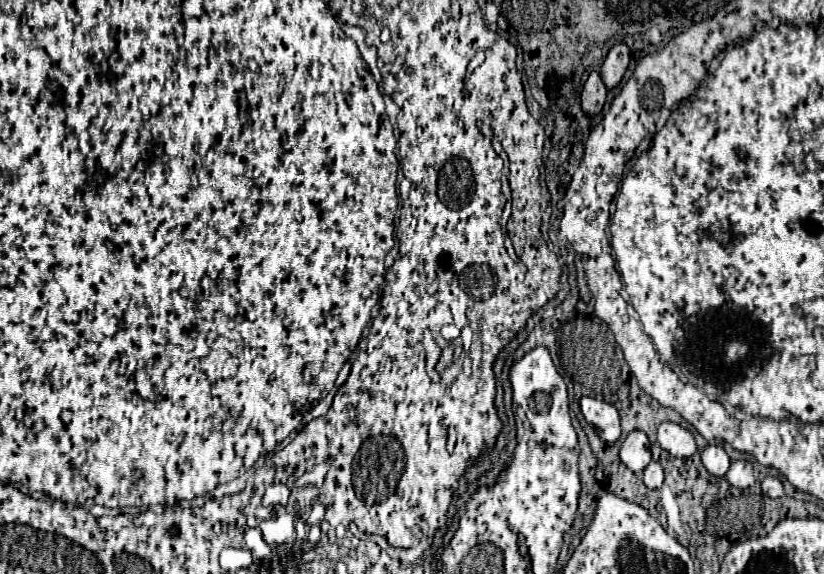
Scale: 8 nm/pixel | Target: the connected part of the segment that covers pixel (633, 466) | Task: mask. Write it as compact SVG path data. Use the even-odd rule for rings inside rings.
M631 431L627 439L621 445L621 461L633 471L641 473L649 461L651 461L651 449L649 449L649 439L643 431Z

